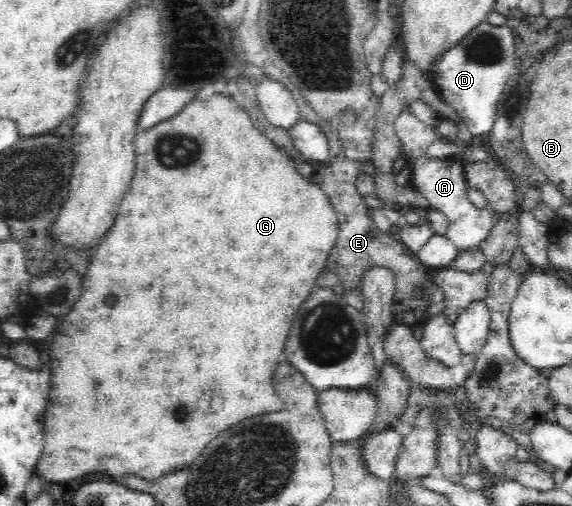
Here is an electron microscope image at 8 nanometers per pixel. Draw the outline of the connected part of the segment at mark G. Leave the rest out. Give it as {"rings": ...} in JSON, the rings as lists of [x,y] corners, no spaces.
{"rings":[[[195,94],[195,98],[191,98],[185,104],[184,108],[179,110],[178,114],[171,116],[168,120],[153,126],[143,132],[137,131],[134,138],[134,151],[135,151],[135,170],[131,182],[131,188],[129,192],[125,194],[125,198],[121,200],[121,206],[119,206],[119,212],[117,212],[117,218],[115,218],[115,226],[111,228],[111,232],[107,232],[107,236],[99,242],[93,258],[91,258],[91,264],[89,264],[89,270],[87,274],[83,276],[83,294],[81,298],[77,299],[77,302],[73,305],[73,308],[65,315],[63,322],[59,323],[59,329],[54,334],[53,343],[50,346],[50,361],[49,367],[51,371],[51,396],[49,398],[49,404],[47,404],[47,412],[43,416],[43,426],[45,426],[45,446],[43,446],[43,454],[37,461],[35,466],[35,472],[41,478],[49,480],[49,482],[67,482],[67,480],[75,480],[75,478],[81,478],[85,474],[101,474],[101,476],[107,476],[107,478],[121,478],[121,476],[127,476],[127,474],[134,474],[140,476],[145,480],[155,480],[155,478],[163,477],[167,475],[167,472],[171,473],[177,468],[185,468],[189,466],[201,452],[203,448],[217,436],[221,434],[223,430],[231,428],[233,424],[245,420],[245,418],[251,418],[251,416],[257,416],[257,414],[265,414],[265,412],[275,412],[283,406],[282,400],[278,394],[275,394],[275,388],[271,384],[273,380],[273,372],[277,368],[277,362],[279,362],[279,354],[283,352],[283,346],[285,346],[285,340],[289,336],[289,330],[291,330],[291,324],[299,312],[299,308],[303,306],[303,302],[307,300],[307,296],[311,294],[311,290],[315,288],[317,284],[317,278],[319,274],[324,271],[329,258],[329,253],[333,250],[338,239],[339,223],[336,217],[335,211],[333,210],[332,204],[329,202],[329,198],[323,193],[322,189],[309,183],[300,172],[297,170],[298,161],[293,159],[293,156],[287,155],[285,150],[271,141],[269,138],[257,129],[252,121],[250,120],[249,114],[242,108],[242,104],[235,101],[230,94],[212,94],[207,98],[199,98]]]}

